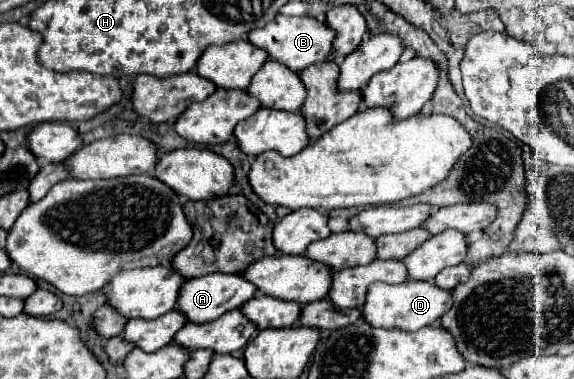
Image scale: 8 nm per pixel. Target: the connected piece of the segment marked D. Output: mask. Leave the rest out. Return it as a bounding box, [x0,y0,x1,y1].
[360,280,452,332]

